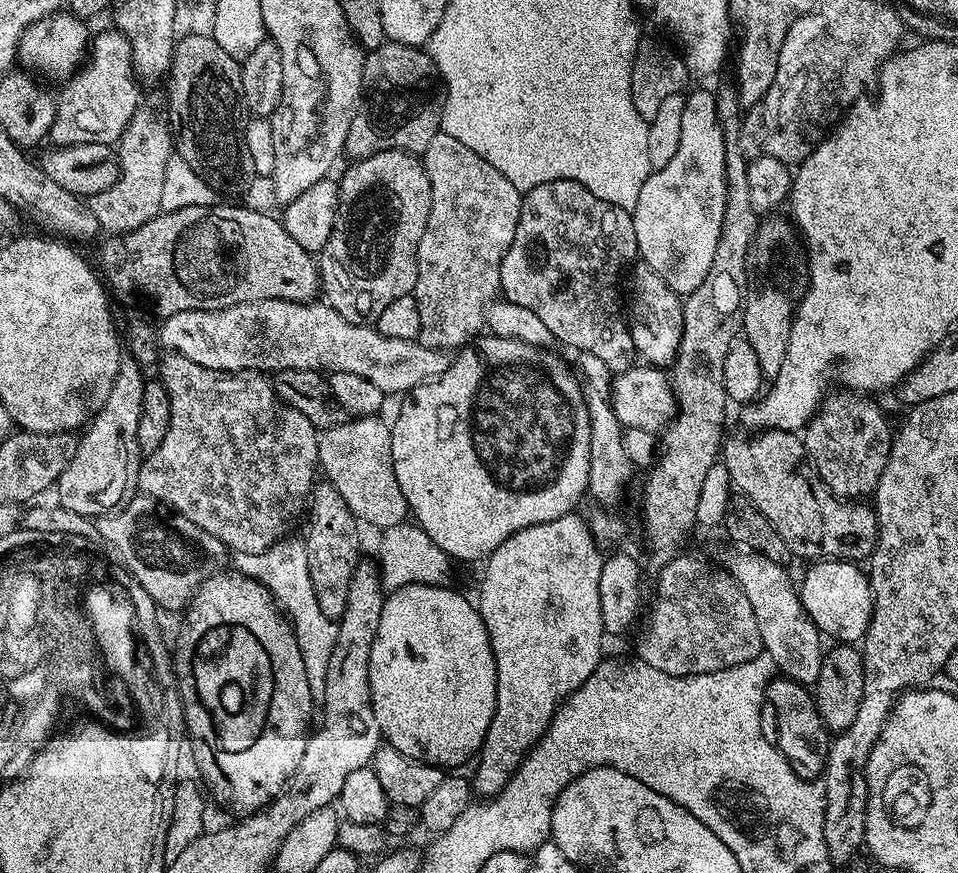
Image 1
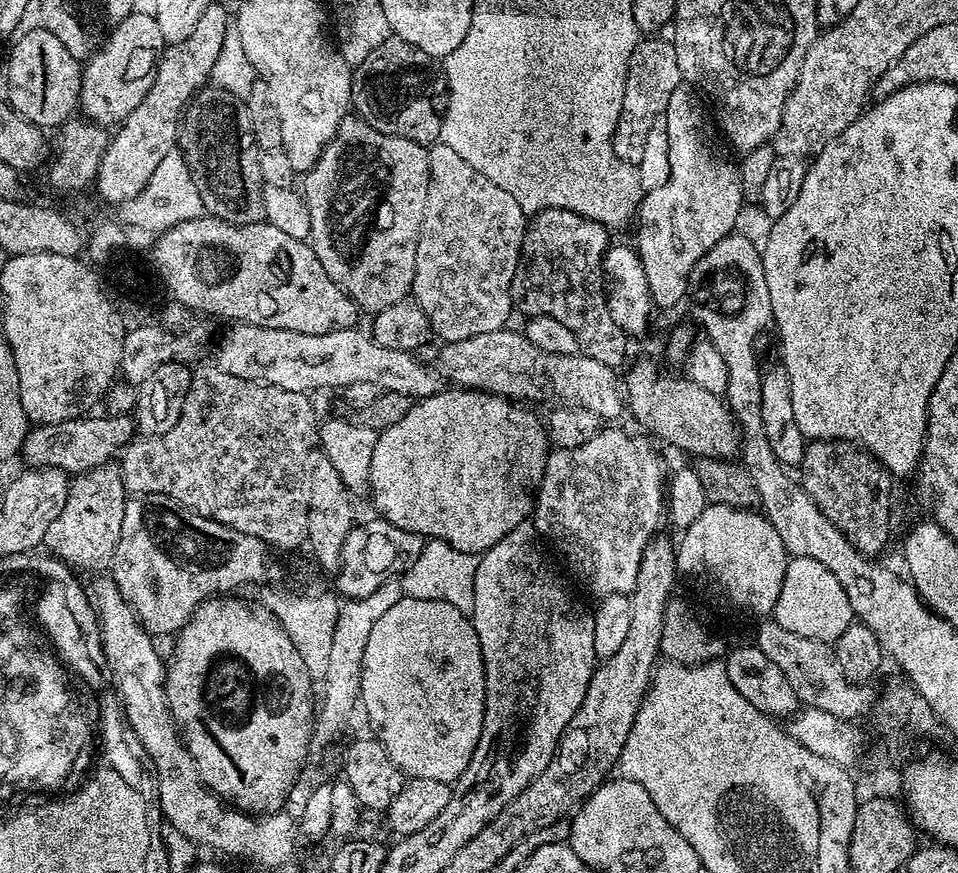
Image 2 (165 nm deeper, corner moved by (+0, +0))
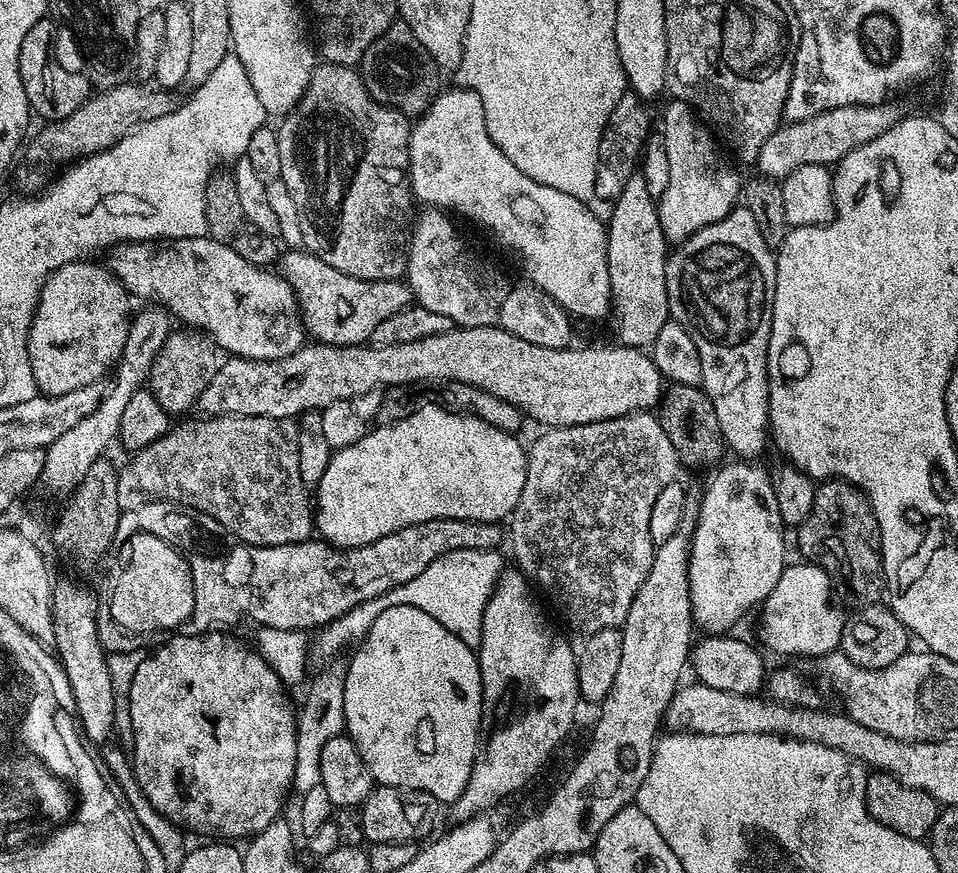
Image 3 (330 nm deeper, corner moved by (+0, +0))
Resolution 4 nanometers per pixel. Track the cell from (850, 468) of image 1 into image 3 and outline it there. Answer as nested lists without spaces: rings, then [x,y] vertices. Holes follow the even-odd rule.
[[[839,478],[835,480],[825,480],[819,485],[814,494],[814,506],[812,513],[798,525],[800,532],[800,548],[805,552],[807,559],[824,569],[829,576],[833,577],[837,585],[844,584],[844,588],[852,596],[857,596],[861,605],[877,603],[881,599],[880,595],[885,595],[886,581],[884,579],[884,555],[880,549],[880,531],[876,515],[872,509],[872,504],[867,496],[855,488],[852,484],[847,484]]]

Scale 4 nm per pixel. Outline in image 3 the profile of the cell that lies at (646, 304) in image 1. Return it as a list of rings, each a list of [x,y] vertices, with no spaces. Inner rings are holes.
[[[452,86],[452,89],[441,91],[433,100],[425,112],[421,112],[415,123],[412,124],[412,133],[408,139],[408,183],[410,191],[417,201],[420,200],[424,206],[432,205],[441,210],[451,210],[453,213],[461,212],[464,216],[469,216],[472,220],[477,220],[480,224],[485,224],[488,228],[493,228],[514,251],[520,255],[520,260],[524,263],[524,272],[529,276],[531,283],[535,287],[543,290],[554,302],[558,302],[564,308],[564,311],[573,317],[581,316],[584,320],[600,320],[606,317],[612,310],[612,290],[610,288],[610,270],[608,269],[608,230],[603,219],[599,220],[594,213],[588,209],[589,205],[581,200],[579,196],[571,196],[562,190],[554,190],[554,186],[542,186],[542,182],[534,182],[534,178],[526,178],[498,146],[490,138],[486,130],[486,118],[482,110],[482,98],[478,94],[466,88]]]

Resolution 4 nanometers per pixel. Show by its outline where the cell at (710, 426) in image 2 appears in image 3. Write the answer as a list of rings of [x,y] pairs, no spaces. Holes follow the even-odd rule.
[[[496,324],[461,328],[454,326],[449,332],[434,334],[430,338],[418,338],[414,342],[402,342],[394,346],[353,346],[337,348],[335,344],[309,343],[293,356],[281,360],[244,360],[232,356],[216,369],[214,378],[202,390],[195,411],[205,417],[261,416],[291,420],[303,412],[323,410],[339,400],[352,401],[358,394],[377,386],[391,390],[401,386],[423,386],[443,382],[466,382],[483,392],[494,394],[519,408],[521,413],[533,416],[545,429],[573,428],[603,420],[622,418],[630,412],[647,412],[659,405],[666,381],[656,369],[651,355],[638,348],[626,348],[613,342],[609,348],[547,348],[534,346]]]

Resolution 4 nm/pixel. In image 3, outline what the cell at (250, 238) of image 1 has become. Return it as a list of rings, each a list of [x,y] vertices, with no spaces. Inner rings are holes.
[[[288,250],[285,253],[279,257],[278,272],[296,293],[305,333],[313,341],[335,344],[337,348],[367,345],[381,322],[413,303],[412,290],[403,279],[359,280],[342,274],[342,270],[334,270],[334,266],[326,266],[313,252]]]

